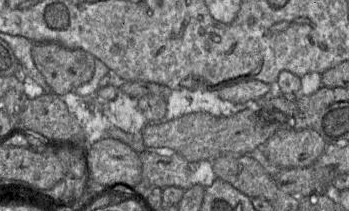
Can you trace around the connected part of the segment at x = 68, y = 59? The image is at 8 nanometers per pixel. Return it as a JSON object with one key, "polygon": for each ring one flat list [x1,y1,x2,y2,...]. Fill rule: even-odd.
{"polygon":[[34,43,31,55,52,93,63,96,88,82,94,73,95,57,82,49,68,49,58,43]]}

